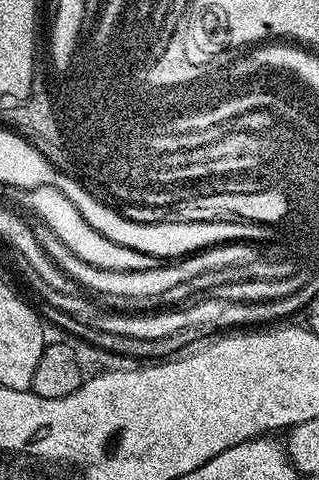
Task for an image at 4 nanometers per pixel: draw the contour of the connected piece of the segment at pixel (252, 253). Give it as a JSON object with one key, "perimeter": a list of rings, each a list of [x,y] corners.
{"perimeter":[[[33,215],[30,220],[30,227],[37,239],[38,246],[56,263],[66,275],[70,276],[78,285],[92,284],[92,288],[96,292],[108,292],[109,297],[121,296],[123,293],[133,293],[136,296],[140,294],[162,294],[162,290],[170,290],[172,284],[178,282],[190,282],[190,278],[194,278],[203,272],[209,272],[215,268],[222,266],[230,266],[231,264],[249,264],[252,260],[257,259],[258,252],[253,245],[248,242],[233,242],[231,244],[217,244],[210,248],[205,248],[198,252],[193,252],[183,258],[177,258],[171,262],[159,262],[154,266],[154,270],[122,270],[121,268],[105,268],[103,265],[94,265],[91,261],[83,261],[82,257],[74,250],[70,250],[70,246],[66,246],[66,242],[62,242],[62,238],[58,238],[58,233],[50,230],[50,226],[46,226],[46,222],[42,218]]]}

